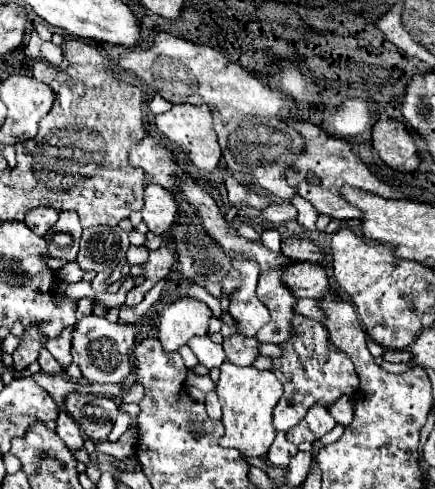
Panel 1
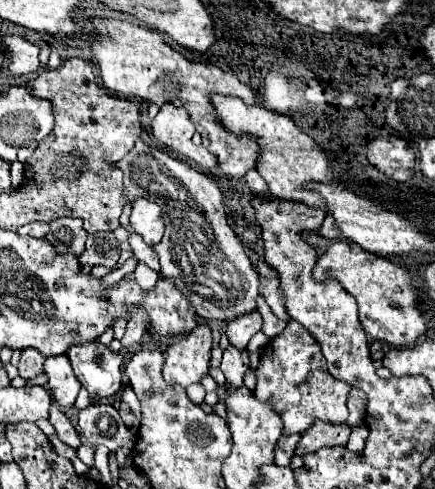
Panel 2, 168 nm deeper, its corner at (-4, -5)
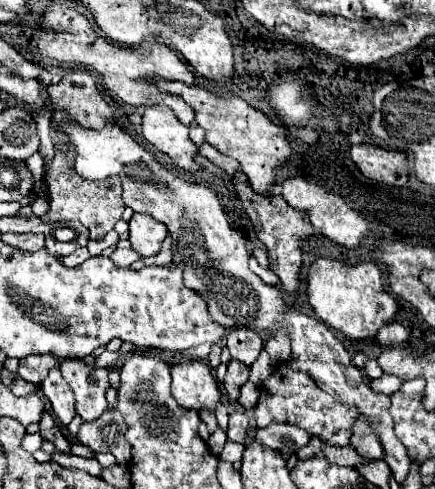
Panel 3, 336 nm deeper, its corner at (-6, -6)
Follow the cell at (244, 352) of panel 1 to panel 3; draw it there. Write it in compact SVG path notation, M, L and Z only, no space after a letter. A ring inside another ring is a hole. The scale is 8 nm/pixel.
M231 360L229 366L227 366L227 376L223 380L223 386L229 394L231 400L237 400L239 398L239 390L241 386L249 380L249 368L243 366L243 362L235 362Z

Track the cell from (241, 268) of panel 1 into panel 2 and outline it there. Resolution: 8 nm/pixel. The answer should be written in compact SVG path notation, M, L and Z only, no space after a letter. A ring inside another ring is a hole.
M251 311L251 313L245 313L237 319L233 319L227 327L227 337L231 341L231 345L235 345L237 349L245 349L249 339L261 331L261 325L263 325L263 317L261 313L257 311Z

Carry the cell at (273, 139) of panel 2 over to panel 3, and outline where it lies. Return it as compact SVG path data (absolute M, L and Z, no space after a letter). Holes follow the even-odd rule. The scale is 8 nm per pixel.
M151 78L151 80L161 92L183 98L195 110L195 122L205 130L205 142L217 148L221 154L233 156L241 164L247 182L251 184L253 190L259 190L261 194L269 194L277 170L283 164L287 164L291 158L291 144L279 126L275 126L263 112L251 108L239 96L229 94L221 98L203 88L187 86L183 82L169 82L163 78Z

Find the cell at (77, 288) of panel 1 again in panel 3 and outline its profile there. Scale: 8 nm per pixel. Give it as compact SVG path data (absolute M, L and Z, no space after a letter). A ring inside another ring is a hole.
M168 235L161 247L161 252L157 254L157 258L141 258L145 266L167 266L172 261L172 238Z

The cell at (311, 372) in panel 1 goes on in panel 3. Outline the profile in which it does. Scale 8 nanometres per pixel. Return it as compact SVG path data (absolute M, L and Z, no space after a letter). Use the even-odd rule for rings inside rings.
M277 364L275 374L263 384L261 398L255 406L253 416L259 428L271 422L287 422L307 430L311 436L317 436L331 446L347 446L349 428L359 414L355 408L343 406L341 402L335 402L335 398L331 398L327 392L319 390L319 386L315 386L307 374L297 374L293 370L287 370L285 364Z

